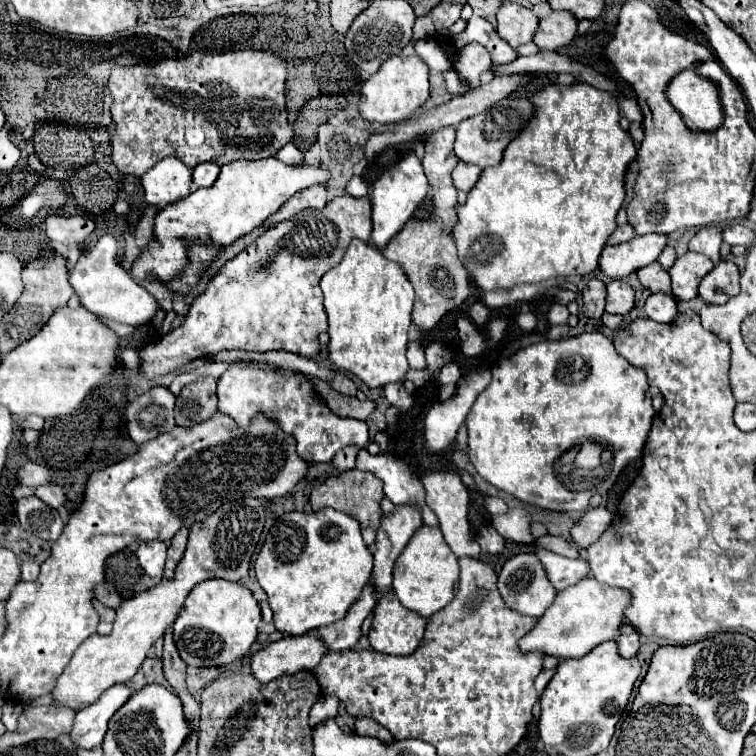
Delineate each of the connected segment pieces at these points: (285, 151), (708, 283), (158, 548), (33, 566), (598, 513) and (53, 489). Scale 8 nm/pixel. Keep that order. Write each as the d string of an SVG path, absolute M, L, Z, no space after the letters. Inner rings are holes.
M287 143L283 149L279 149L279 153L275 157L289 165L299 165L303 161L303 153L293 143Z
M719 261L699 285L699 295L705 303L727 303L739 293L739 269L733 261Z
M145 541L137 549L139 565L149 577L163 577L165 555L167 555L167 545L163 541Z
M23 561L21 581L35 581L37 577L39 577L39 565L35 561Z
M595 507L583 513L583 517L579 521L575 521L575 525L571 527L571 541L581 547L587 549L597 537L601 537L601 533L607 531L607 527L611 525L613 513L607 511L605 507Z
M39 485L39 487L35 487L35 495L55 509L65 505L65 493L59 485Z

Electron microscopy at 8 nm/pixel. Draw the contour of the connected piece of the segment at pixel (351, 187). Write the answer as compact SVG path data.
M355 175L355 177L349 179L345 191L347 191L347 195L351 195L351 197L363 197L363 195L367 195L367 183L365 183L359 175Z

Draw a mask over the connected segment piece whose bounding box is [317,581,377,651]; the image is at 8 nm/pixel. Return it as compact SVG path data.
M369 581L367 589L363 589L359 601L355 601L355 605L351 605L351 609L347 611L347 617L343 621L335 621L335 625L327 625L317 631L319 637L325 641L325 645L329 647L329 651L351 649L359 641L361 623L373 611L375 603L377 603L375 585L371 585L371 581Z

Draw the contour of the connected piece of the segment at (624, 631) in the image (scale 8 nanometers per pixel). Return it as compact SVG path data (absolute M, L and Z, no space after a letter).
M629 623L621 625L621 635L617 639L617 651L623 659L631 659L639 651L639 635L635 633L635 629Z

